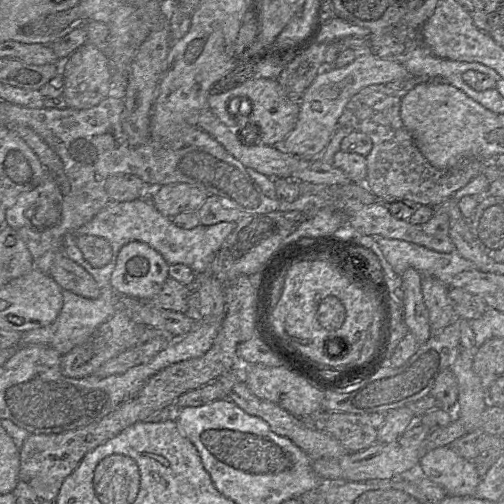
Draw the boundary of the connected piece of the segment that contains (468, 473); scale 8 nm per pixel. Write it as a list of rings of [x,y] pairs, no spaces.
[[[450,447],[426,453],[419,464],[425,478],[442,487],[451,496],[472,497],[480,482],[473,461],[461,457]]]

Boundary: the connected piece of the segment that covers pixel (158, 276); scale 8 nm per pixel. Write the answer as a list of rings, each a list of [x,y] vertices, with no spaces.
[[[131,241],[120,249],[110,283],[120,295],[138,300],[156,296],[169,277],[169,264],[145,242]]]

